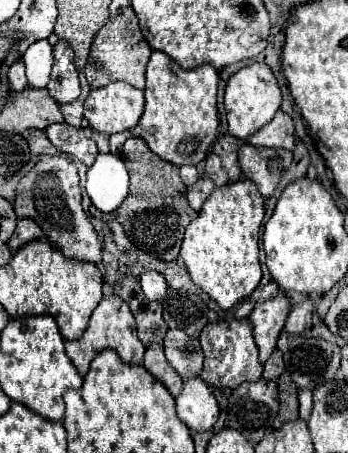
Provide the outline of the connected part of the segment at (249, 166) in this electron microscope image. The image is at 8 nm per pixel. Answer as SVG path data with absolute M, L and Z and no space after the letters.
M242 145L238 149L238 163L246 179L254 181L262 197L272 197L282 173L292 163L292 153L286 149L268 149Z

